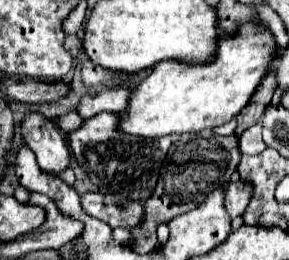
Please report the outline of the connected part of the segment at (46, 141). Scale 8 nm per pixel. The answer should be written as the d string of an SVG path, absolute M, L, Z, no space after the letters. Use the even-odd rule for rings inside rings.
M28 112L22 122L22 136L26 146L30 146L36 154L36 160L44 172L60 174L70 168L68 146L52 120L36 112Z

